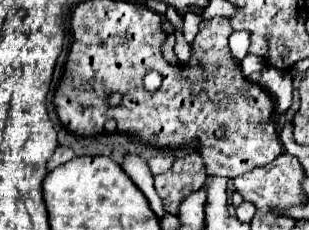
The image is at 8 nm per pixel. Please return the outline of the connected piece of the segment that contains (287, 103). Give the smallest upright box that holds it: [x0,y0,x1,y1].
[260,66,293,114]

